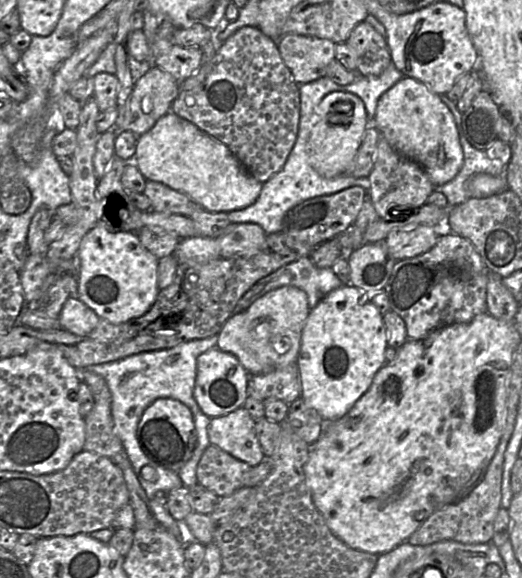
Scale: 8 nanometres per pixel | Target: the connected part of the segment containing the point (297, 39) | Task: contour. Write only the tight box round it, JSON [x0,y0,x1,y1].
[277,33,336,84]

